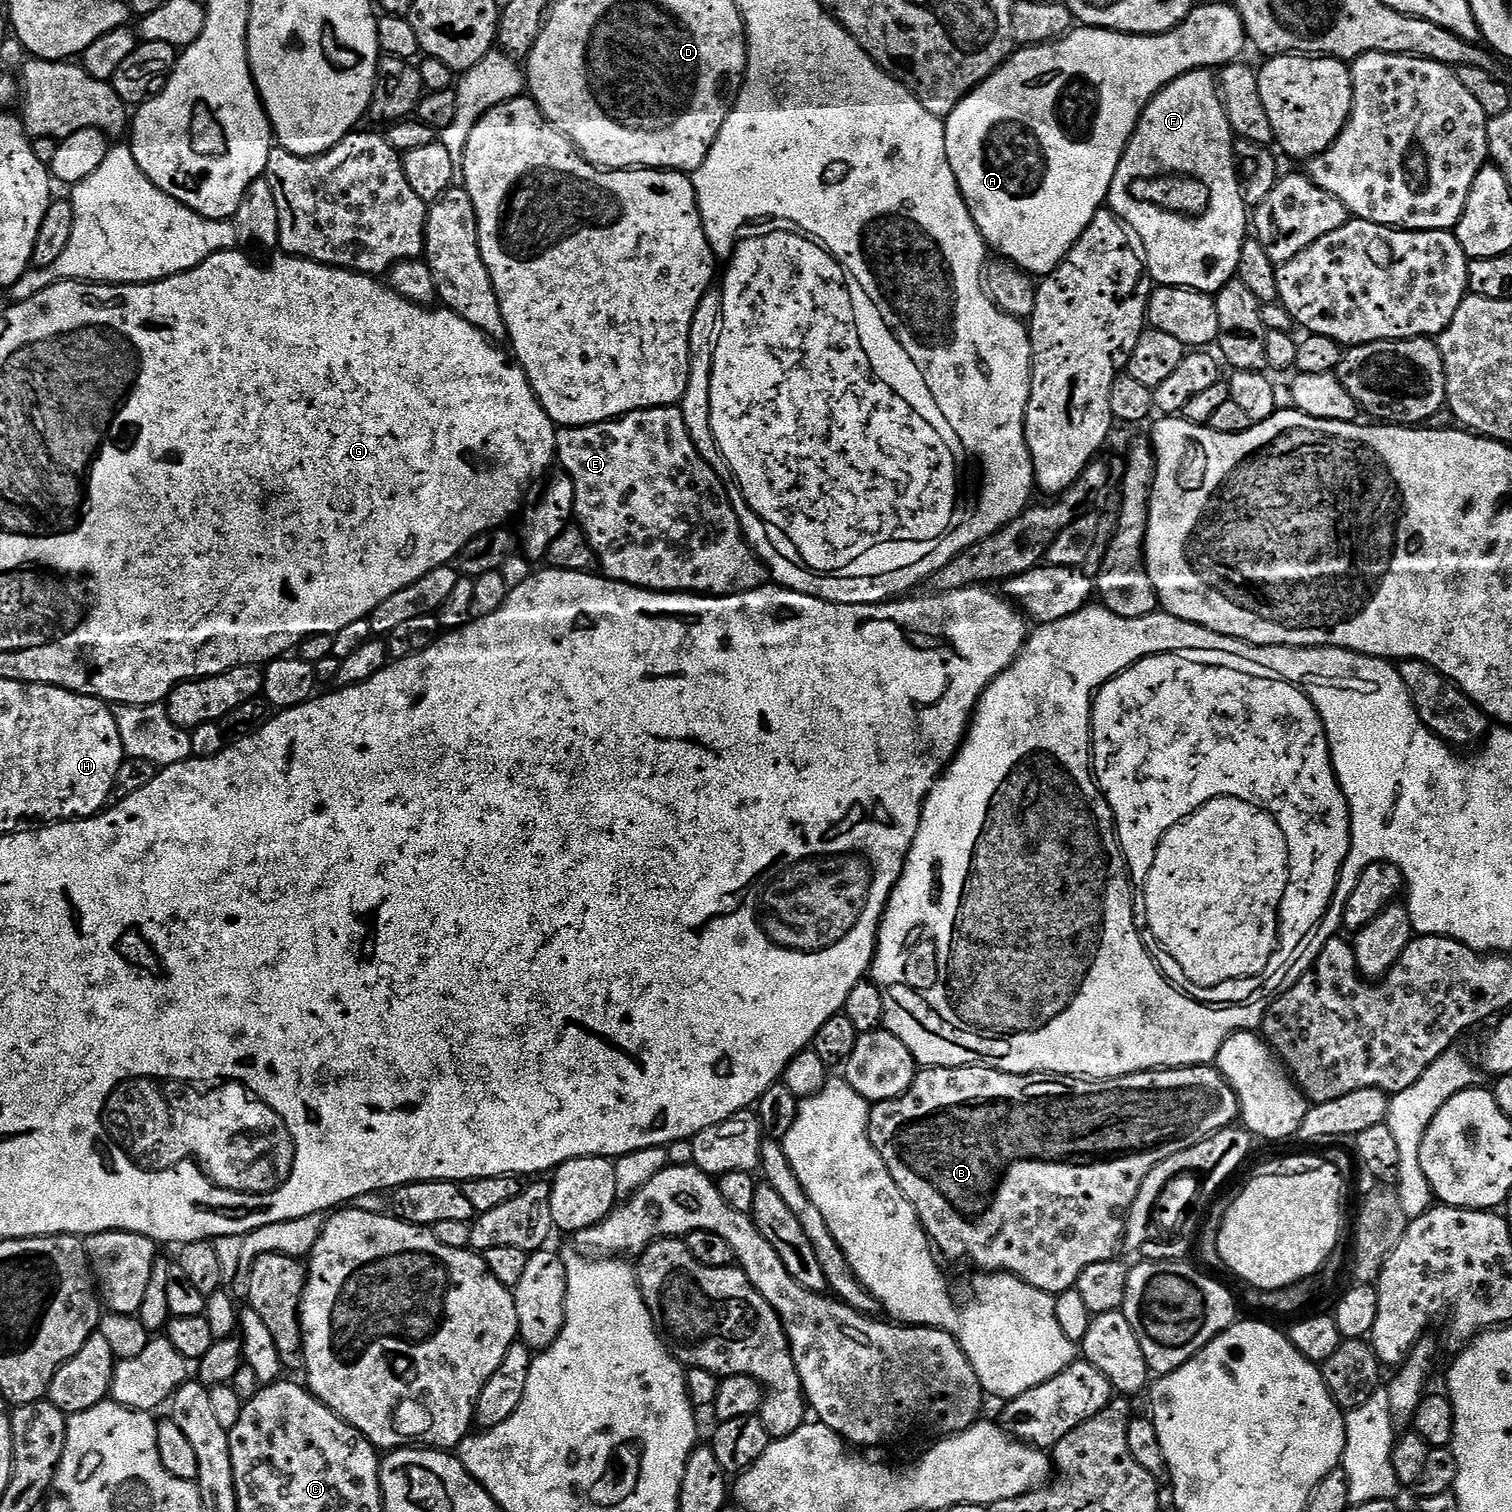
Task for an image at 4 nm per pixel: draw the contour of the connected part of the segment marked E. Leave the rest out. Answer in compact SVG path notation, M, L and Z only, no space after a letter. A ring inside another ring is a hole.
M679 407L641 408L638 412L627 412L626 415L601 424L587 424L585 428L560 428L556 434L556 455L559 467L574 482L576 495L575 519L580 529L587 534L596 552L596 559L603 575L610 580L620 580L623 584L633 584L636 588L646 588L649 592L666 592L669 594L707 594L709 596L737 596L739 592L749 592L763 588L769 583L768 568L764 561L752 551L752 546L740 529L740 519L731 502L724 484L714 474L714 470L698 454L690 434L686 430L684 416Z

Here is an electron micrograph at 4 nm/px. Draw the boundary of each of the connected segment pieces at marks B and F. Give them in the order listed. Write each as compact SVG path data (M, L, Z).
M975 1066L970 1068L921 1067L916 1073L910 1090L906 1090L906 1094L902 1094L893 1100L872 1104L871 1107L867 1109L867 1114L868 1137L870 1138L870 1142L878 1150L882 1162L886 1162L886 1170L890 1170L890 1178L894 1178L898 1190L902 1190L902 1194L910 1202L910 1206L914 1206L914 1210L920 1219L920 1225L924 1227L924 1233L926 1233L929 1240L932 1241L935 1251L939 1253L945 1261L947 1261L946 1259L973 1260L973 1262L980 1267L979 1271L981 1273L1011 1272L1013 1276L1017 1276L1019 1280L1024 1280L1027 1284L1034 1286L1038 1290L1059 1294L1061 1292L1071 1292L1075 1289L1078 1278L1082 1274L1082 1270L1086 1270L1086 1266L1094 1266L1094 1262L1106 1262L1107 1260L1117 1259L1119 1252L1116 1251L1121 1251L1124 1238L1125 1217L1127 1217L1134 1198L1138 1198L1138 1190L1142 1186L1146 1174L1150 1174L1150 1170L1154 1170L1154 1166L1158 1166L1158 1162L1166 1162L1166 1158L1170 1158L1174 1154L1182 1154L1182 1150L1190 1150L1190 1146L1198 1146L1198 1142L1210 1138L1215 1132L1221 1132L1223 1128L1233 1127L1233 1125L1237 1123L1240 1114L1240 1103L1234 1094L1234 1090L1226 1082L1226 1078L1212 1066L1162 1068L1151 1072L1135 1072L1129 1076L1119 1076L1118 1078L1110 1078L1109 1080L1090 1080L1079 1076L1053 1076L1047 1072L1031 1072L1025 1076L1019 1076L1018 1074L1010 1074L1009 1072L999 1072L993 1068L977 1068Z
M1197 70L1187 72L1185 76L1180 76L1174 82L1167 84L1146 106L1146 110L1140 115L1140 121L1134 134L1128 140L1122 158L1118 162L1118 170L1114 174L1114 182L1110 182L1106 204L1118 219L1124 221L1133 237L1138 241L1146 261L1147 275L1151 276L1157 285L1169 284L1175 288L1193 288L1199 292L1215 294L1220 292L1222 286L1226 286L1236 276L1238 258L1242 254L1242 246L1250 232L1250 208L1244 203L1244 193L1242 176L1238 171L1234 133L1230 126L1230 118L1224 109L1224 100L1220 96L1217 77L1211 71Z

